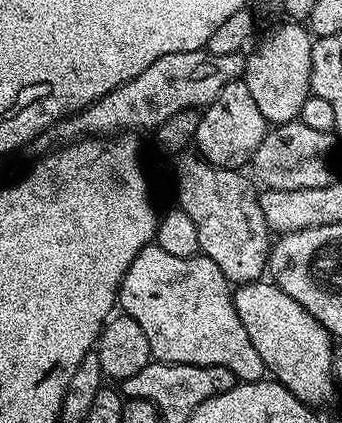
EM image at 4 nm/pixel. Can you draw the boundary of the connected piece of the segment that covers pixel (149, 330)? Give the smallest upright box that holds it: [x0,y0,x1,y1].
[118,245,268,383]

